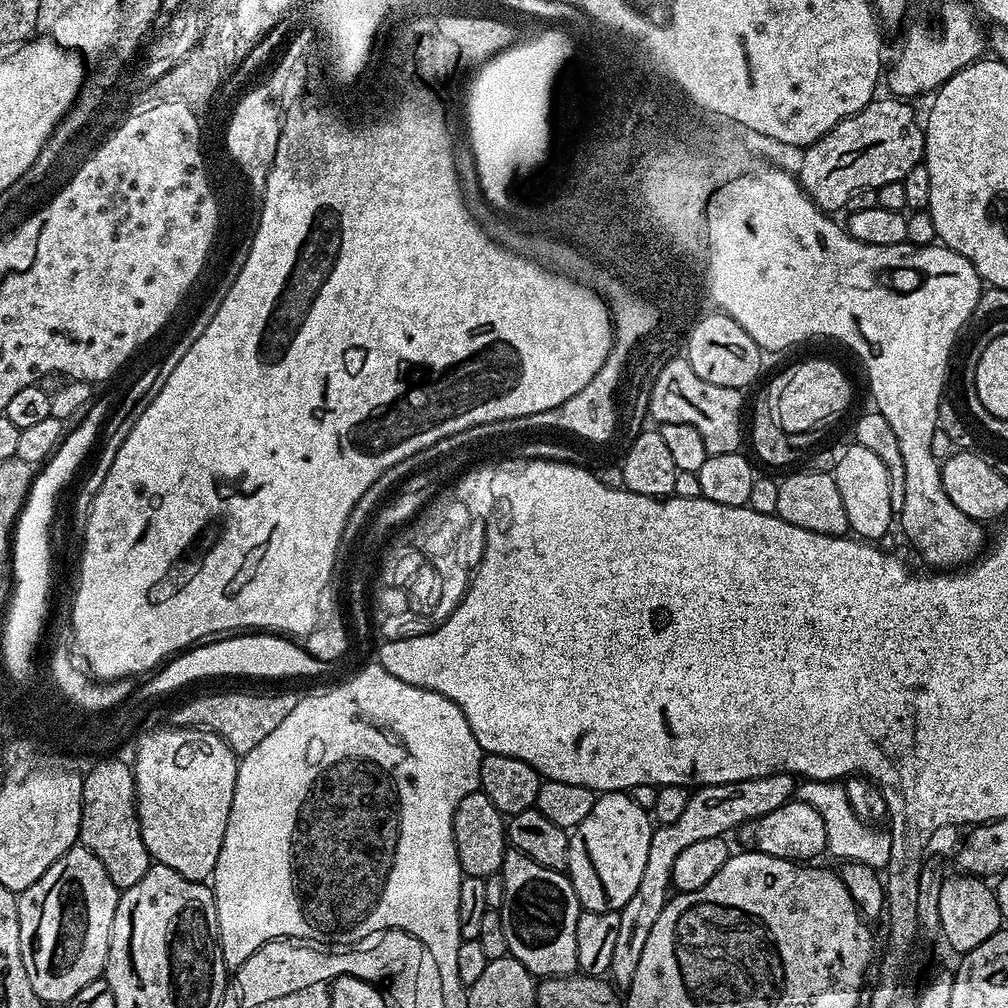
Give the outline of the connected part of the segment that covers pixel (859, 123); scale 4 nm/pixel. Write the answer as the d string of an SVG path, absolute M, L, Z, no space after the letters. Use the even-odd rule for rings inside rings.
M881 98L873 99L871 104L866 105L862 111L856 112L853 116L847 116L843 122L838 126L834 126L821 140L817 140L815 144L808 145L803 149L802 156L804 161L800 164L800 172L798 171L798 180L802 185L804 191L810 197L813 204L821 210L832 210L828 208L841 208L843 209L848 203L850 194L859 190L859 188L881 188L884 184L889 184L895 180L903 181L905 176L910 174L912 168L921 167L924 159L924 129L921 121L916 121L916 116L912 113L911 103L905 102L900 98L887 98L888 100L880 100Z

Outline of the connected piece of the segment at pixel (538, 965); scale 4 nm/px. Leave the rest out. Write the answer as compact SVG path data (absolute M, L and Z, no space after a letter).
M513 848L505 851L500 872L503 906L499 913L509 955L526 965L538 978L573 975L579 969L577 930L582 905L571 877Z

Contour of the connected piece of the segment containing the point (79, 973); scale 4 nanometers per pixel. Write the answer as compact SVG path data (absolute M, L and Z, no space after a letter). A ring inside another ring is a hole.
M77 846L66 850L30 886L19 893L20 941L22 954L26 957L28 977L36 997L45 1005L67 1005L90 982L101 979L108 967L108 951L112 946L112 927L116 921L116 910L120 906L121 889L110 878L106 866L89 848Z

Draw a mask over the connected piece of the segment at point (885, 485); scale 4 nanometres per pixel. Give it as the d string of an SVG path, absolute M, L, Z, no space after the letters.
M853 443L845 447L844 457L836 464L834 475L838 494L842 494L842 506L846 506L849 529L861 541L880 542L880 539L891 528L894 528L894 505L890 494L890 478L886 466L882 466L882 458L878 458L874 450L866 450L866 446Z

